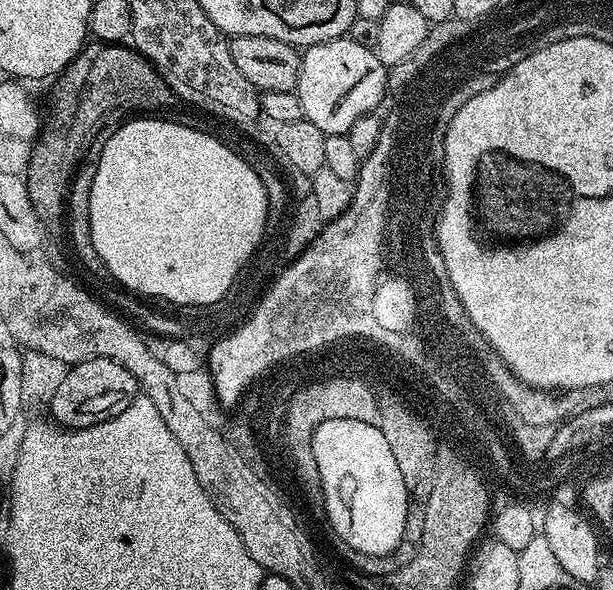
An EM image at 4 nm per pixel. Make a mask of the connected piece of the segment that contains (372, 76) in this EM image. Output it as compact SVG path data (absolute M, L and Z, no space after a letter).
M342 38L312 44L301 52L301 69L295 91L303 106L304 119L315 122L315 126L319 126L319 130L323 130L326 136L344 136L359 117L370 111L369 103L373 96L386 95L386 83L387 69L383 62L379 62L376 51L367 46L359 46L359 42L354 40Z

